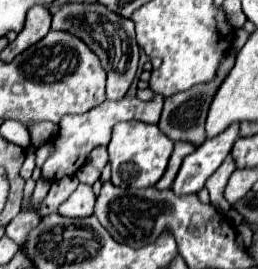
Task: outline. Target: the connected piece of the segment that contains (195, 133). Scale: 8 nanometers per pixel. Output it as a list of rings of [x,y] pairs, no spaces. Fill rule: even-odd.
[[[229,48],[227,54],[223,56],[221,64],[219,64],[219,72],[217,76],[207,82],[207,84],[199,84],[195,88],[189,88],[187,92],[181,92],[181,94],[175,94],[171,98],[165,100],[165,106],[163,106],[163,114],[161,114],[161,122],[159,122],[159,130],[171,138],[173,142],[189,142],[189,144],[195,144],[195,146],[201,146],[205,142],[205,118],[207,118],[207,110],[209,110],[209,102],[213,100],[217,88],[221,86],[221,82],[225,80],[225,76],[231,72],[235,64],[235,54],[233,50]]]

